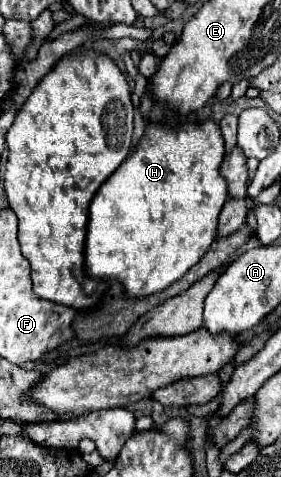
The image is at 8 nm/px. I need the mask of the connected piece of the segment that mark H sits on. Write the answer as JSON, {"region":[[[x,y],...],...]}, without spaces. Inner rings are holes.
{"region":[[[205,119],[203,123],[195,123],[195,125],[157,125],[157,123],[147,123],[143,137],[139,139],[135,151],[125,159],[125,163],[99,187],[99,191],[95,193],[91,207],[89,207],[89,227],[87,227],[87,247],[85,247],[85,261],[87,261],[87,273],[95,279],[117,279],[123,283],[125,287],[125,295],[135,295],[135,297],[143,297],[149,293],[157,293],[163,291],[163,287],[169,287],[171,283],[175,283],[177,279],[181,279],[189,267],[193,267],[209,249],[209,245],[215,241],[217,237],[217,221],[219,221],[219,213],[223,209],[223,203],[227,201],[227,183],[223,181],[223,175],[219,173],[221,161],[225,155],[225,141],[223,135],[219,131],[219,123],[215,123],[213,119]]]}

